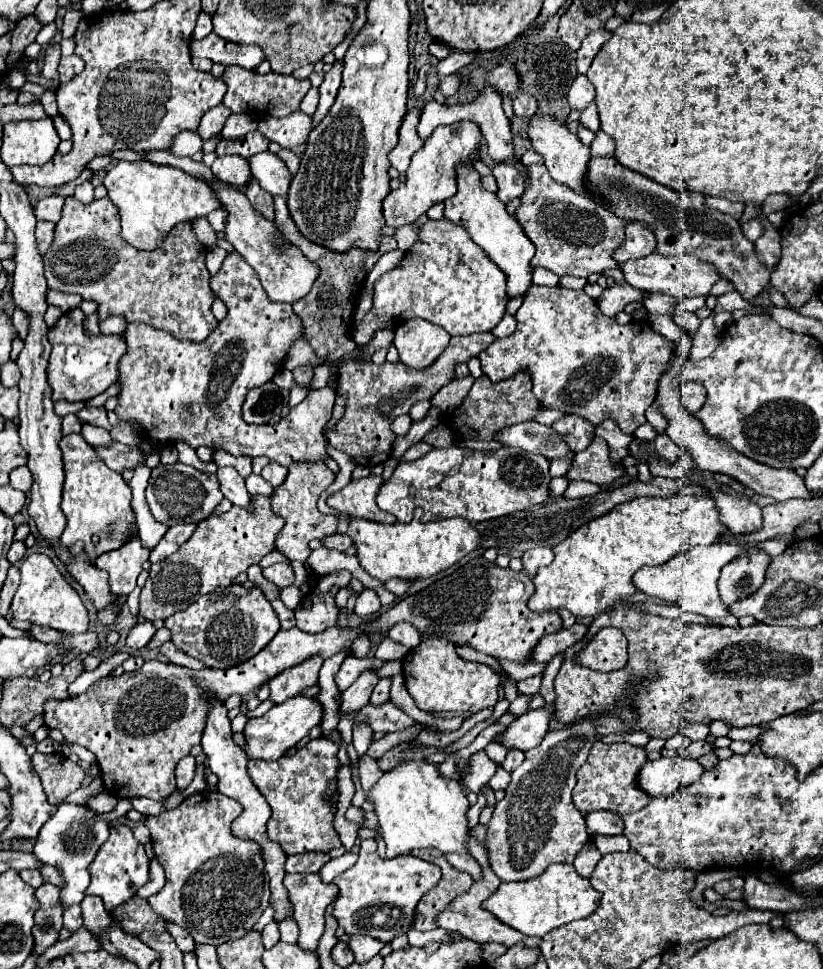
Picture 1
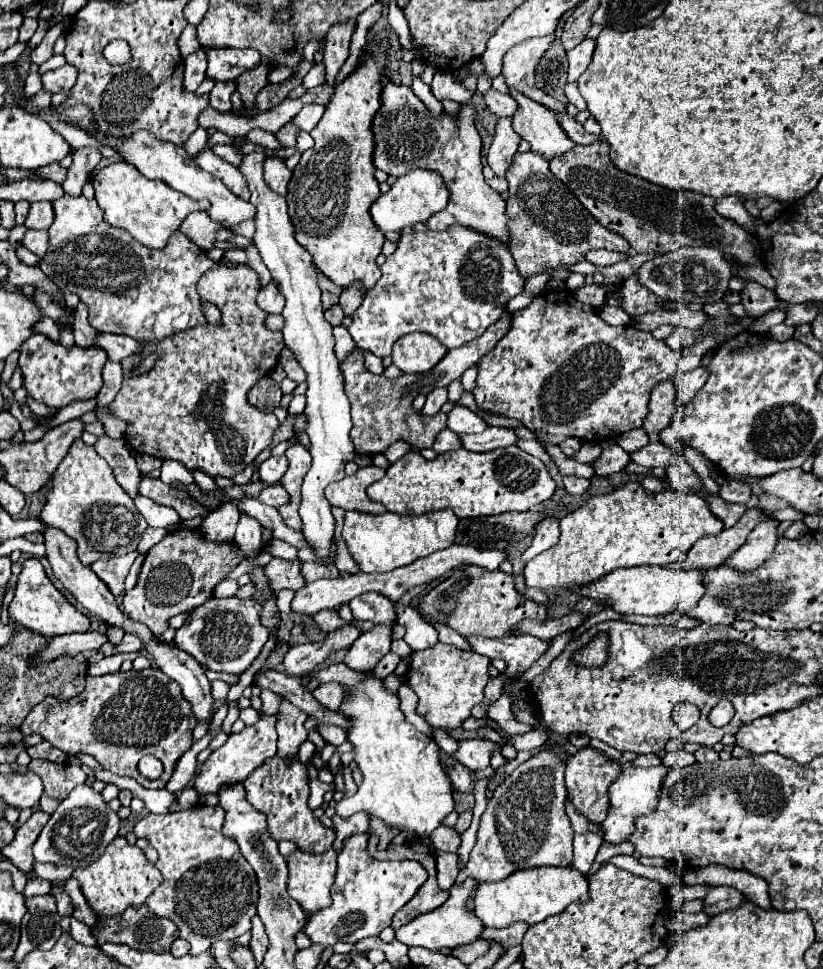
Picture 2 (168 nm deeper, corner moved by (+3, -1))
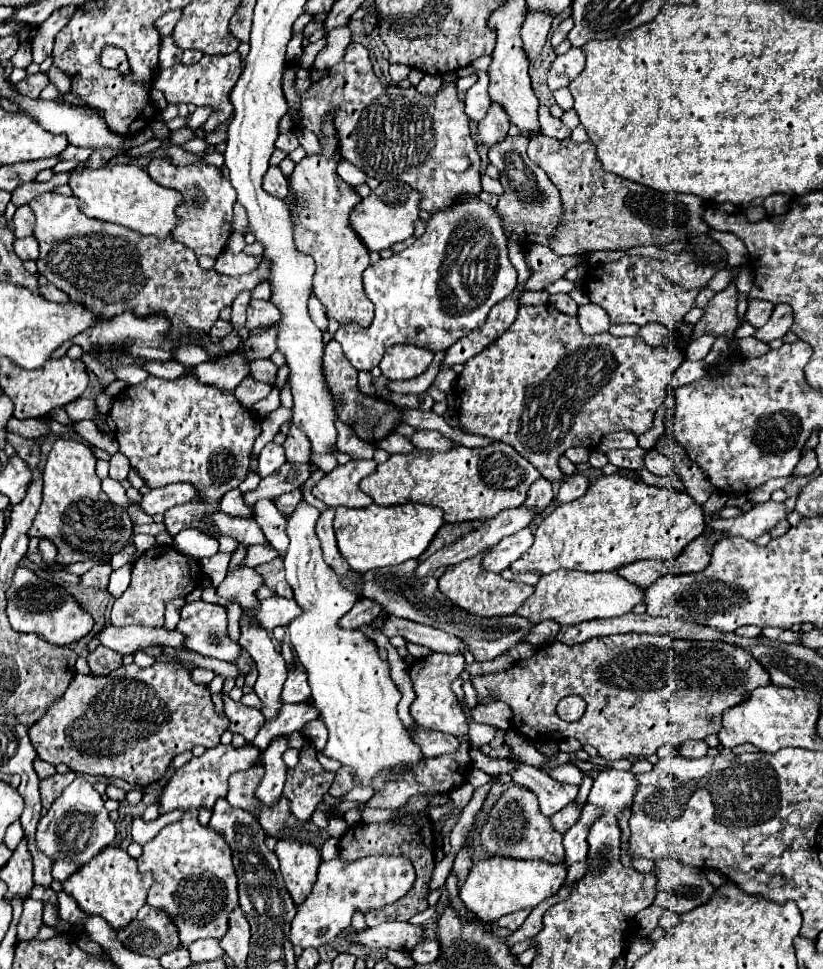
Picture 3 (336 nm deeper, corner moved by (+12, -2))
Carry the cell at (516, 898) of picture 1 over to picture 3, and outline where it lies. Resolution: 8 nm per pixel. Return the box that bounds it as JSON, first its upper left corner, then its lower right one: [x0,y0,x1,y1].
[460,858,566,922]

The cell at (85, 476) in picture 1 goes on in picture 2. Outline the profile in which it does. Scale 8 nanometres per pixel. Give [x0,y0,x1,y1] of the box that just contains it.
[41,439,147,565]

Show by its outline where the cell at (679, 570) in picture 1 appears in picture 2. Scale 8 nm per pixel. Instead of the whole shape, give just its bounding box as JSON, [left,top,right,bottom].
[577,565,707,615]

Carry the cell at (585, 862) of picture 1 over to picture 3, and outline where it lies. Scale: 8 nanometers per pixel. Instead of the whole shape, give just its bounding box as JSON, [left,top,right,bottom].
[564,804,600,864]

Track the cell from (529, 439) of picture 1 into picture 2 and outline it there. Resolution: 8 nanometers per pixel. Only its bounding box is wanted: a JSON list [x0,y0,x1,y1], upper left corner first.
[459,427,519,451]

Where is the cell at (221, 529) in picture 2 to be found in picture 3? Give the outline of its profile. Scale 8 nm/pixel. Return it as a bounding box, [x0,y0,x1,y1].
[174,530,218,558]

